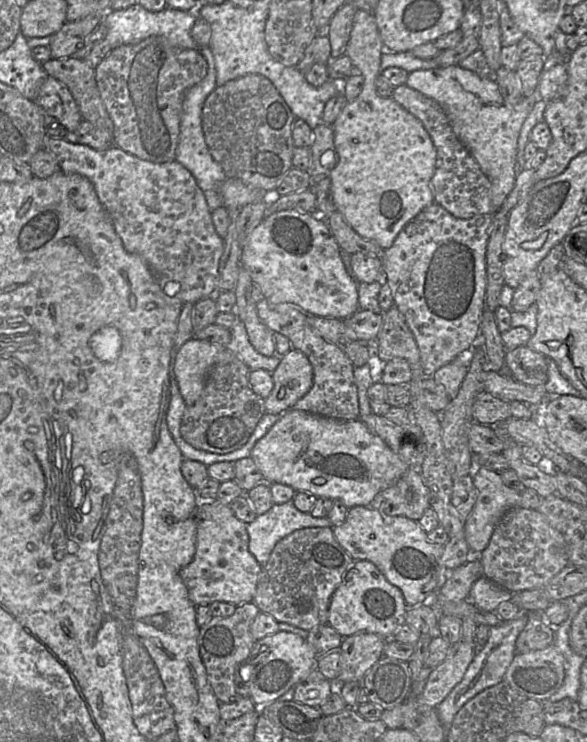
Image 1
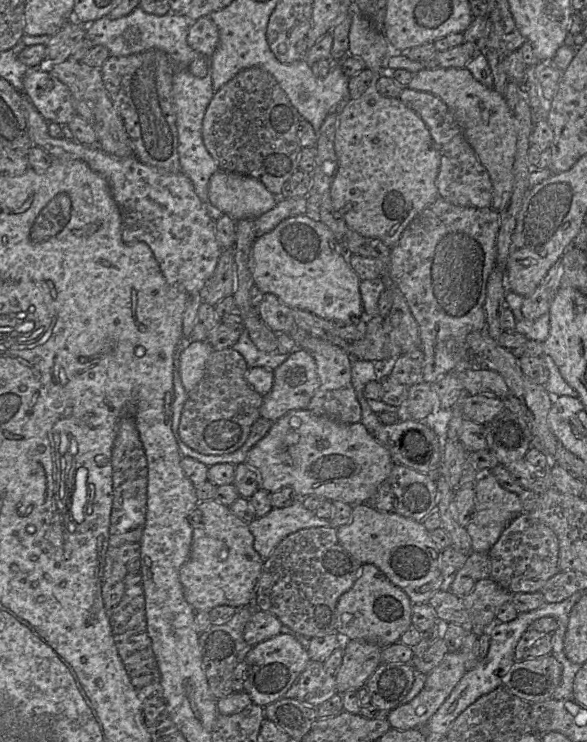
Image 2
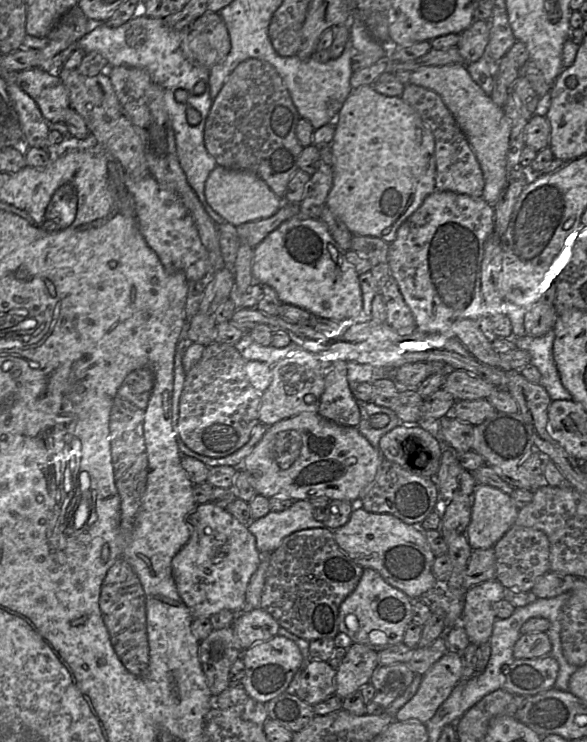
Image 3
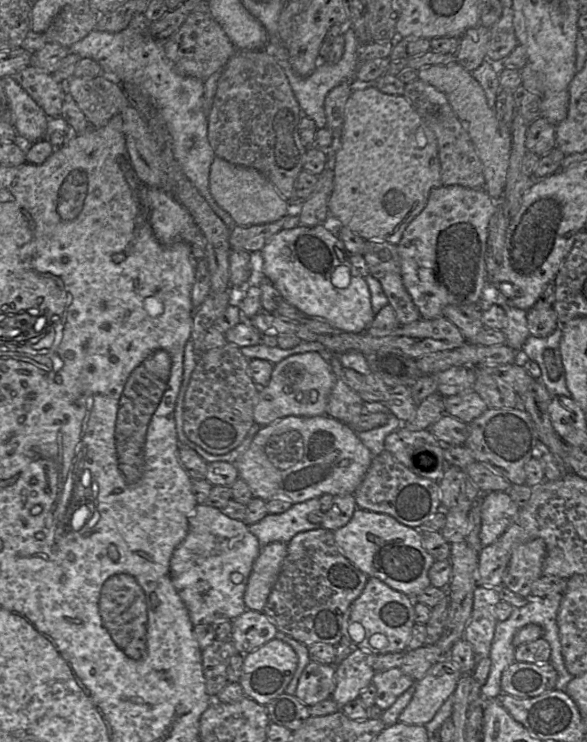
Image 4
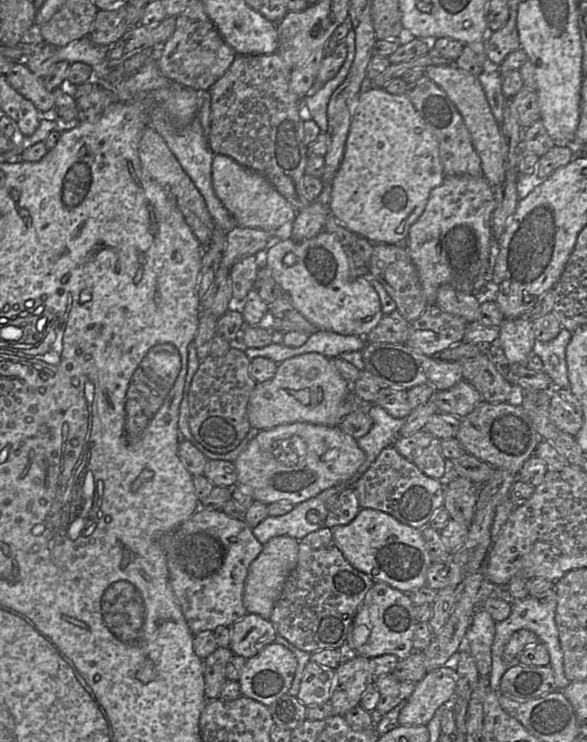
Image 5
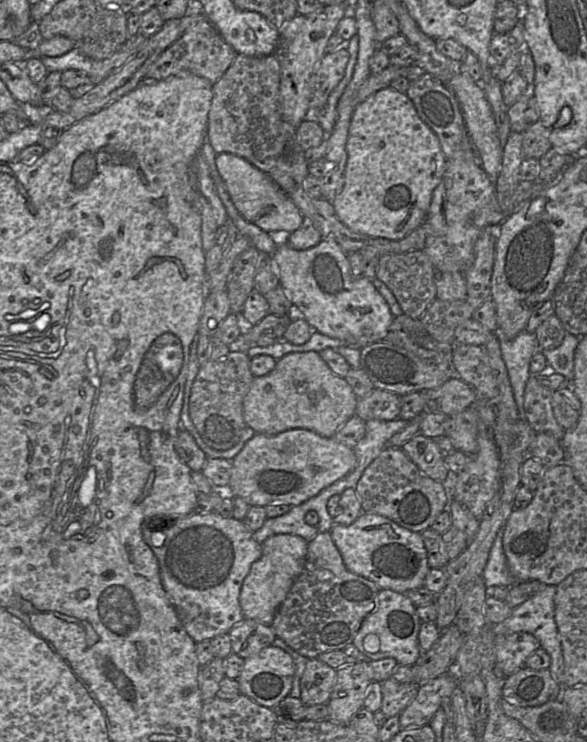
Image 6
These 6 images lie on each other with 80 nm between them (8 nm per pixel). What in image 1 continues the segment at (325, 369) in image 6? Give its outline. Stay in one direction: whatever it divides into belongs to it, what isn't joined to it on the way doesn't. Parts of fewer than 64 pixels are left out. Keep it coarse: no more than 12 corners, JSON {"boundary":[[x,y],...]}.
{"boundary":[[291,349],[272,372],[266,413],[281,415],[313,385],[304,353]]}

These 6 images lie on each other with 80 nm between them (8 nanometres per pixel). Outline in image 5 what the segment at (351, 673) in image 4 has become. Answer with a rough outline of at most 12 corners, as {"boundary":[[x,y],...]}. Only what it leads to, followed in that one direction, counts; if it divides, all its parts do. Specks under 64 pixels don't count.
{"boundary":[[357,655],[334,670],[334,715],[359,705],[374,683],[369,658]]}

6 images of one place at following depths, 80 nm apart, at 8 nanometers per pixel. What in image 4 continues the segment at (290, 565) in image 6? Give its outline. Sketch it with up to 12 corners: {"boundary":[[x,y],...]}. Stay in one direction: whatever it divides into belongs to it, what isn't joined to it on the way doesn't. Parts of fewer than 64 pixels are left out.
{"boundary":[[287,544],[261,548],[244,593],[246,610],[263,612]]}

